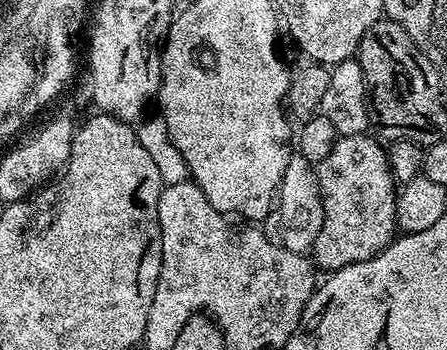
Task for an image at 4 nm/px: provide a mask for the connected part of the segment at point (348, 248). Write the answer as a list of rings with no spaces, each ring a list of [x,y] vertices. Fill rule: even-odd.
[[[370,133],[341,136],[332,145],[332,153],[316,164],[323,225],[316,234],[312,262],[315,268],[323,267],[323,272],[333,273],[353,263],[368,261],[396,238],[396,180],[390,172],[387,148],[372,136]]]

